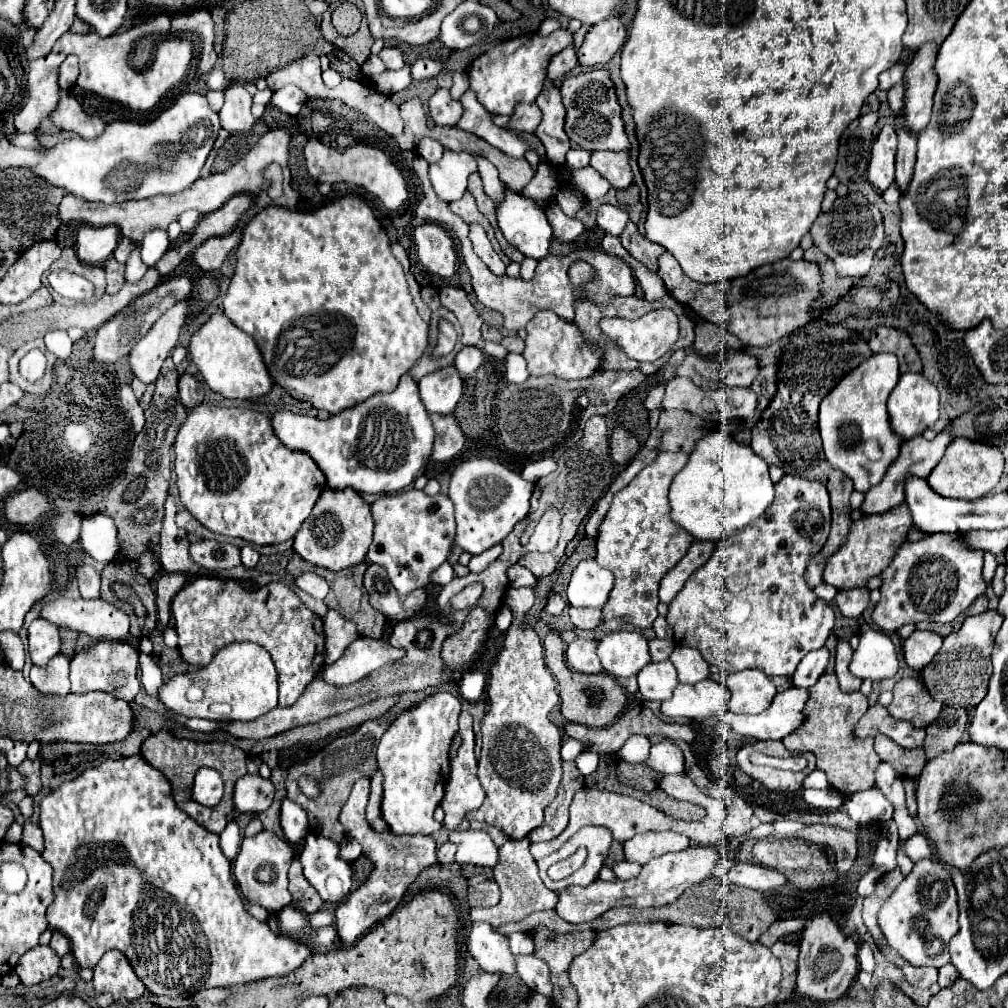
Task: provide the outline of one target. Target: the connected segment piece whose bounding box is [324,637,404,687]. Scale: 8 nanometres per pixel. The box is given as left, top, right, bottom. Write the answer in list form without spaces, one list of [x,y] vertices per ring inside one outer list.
[[[358,637],[338,661],[326,665],[324,681],[336,687],[346,687],[364,679],[382,665],[400,659],[402,655],[404,655],[402,649],[396,649],[382,639]]]

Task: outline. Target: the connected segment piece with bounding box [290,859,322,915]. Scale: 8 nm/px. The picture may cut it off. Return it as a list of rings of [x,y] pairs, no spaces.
[[[294,859],[290,867],[290,893],[294,899],[292,903],[308,915],[316,913],[322,907],[322,899],[316,893],[316,889],[308,883],[308,879],[302,875],[302,865],[298,859]]]

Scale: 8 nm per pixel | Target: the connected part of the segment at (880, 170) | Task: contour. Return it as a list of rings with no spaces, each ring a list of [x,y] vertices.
[[[886,123],[872,145],[872,159],[868,165],[868,181],[884,191],[894,181],[894,157],[896,157],[898,133],[892,123]]]

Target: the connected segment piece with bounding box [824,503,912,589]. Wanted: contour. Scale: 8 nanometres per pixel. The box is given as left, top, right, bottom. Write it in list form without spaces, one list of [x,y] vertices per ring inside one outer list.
[[[906,503],[880,515],[868,515],[864,521],[854,521],[848,535],[848,543],[844,545],[844,549],[840,549],[840,553],[832,555],[832,559],[828,559],[826,563],[824,581],[828,585],[834,585],[836,589],[866,587],[870,577],[880,575],[892,563],[896,551],[904,545],[910,527],[912,527],[912,513]]]

